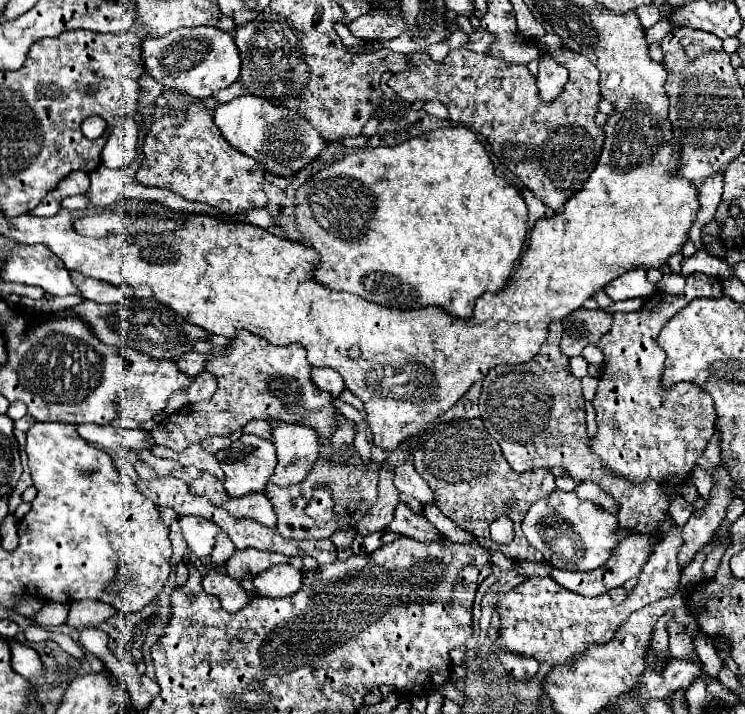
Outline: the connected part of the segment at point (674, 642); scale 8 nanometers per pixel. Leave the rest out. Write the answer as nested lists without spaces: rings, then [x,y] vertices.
[[[672,619],[672,621],[668,623],[668,631],[670,631],[670,653],[672,653],[672,657],[678,657],[678,659],[696,657],[692,639],[684,633],[684,629],[682,629],[680,623],[676,623],[676,621]]]

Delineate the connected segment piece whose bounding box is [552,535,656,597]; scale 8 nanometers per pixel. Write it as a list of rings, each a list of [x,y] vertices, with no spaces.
[[[630,535],[626,537],[624,541],[620,541],[612,551],[610,551],[610,557],[608,561],[594,569],[594,571],[566,571],[566,569],[554,569],[552,571],[552,579],[562,585],[564,589],[568,591],[574,591],[574,593],[580,593],[580,595],[600,595],[600,593],[606,593],[614,587],[622,587],[628,579],[632,577],[638,577],[644,563],[648,561],[650,553],[654,551],[656,547],[656,541],[652,537],[644,537],[644,535]]]

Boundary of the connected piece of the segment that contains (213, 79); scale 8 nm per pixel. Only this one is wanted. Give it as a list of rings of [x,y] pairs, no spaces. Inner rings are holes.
[[[216,27],[176,29],[160,39],[148,37],[142,43],[142,59],[148,73],[166,89],[202,99],[230,87],[240,75],[240,51],[230,33]]]

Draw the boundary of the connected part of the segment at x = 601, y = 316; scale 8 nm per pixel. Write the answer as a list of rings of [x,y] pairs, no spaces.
[[[576,309],[566,319],[562,319],[562,353],[568,357],[580,355],[590,343],[598,343],[600,337],[612,327],[612,315],[602,309]]]

